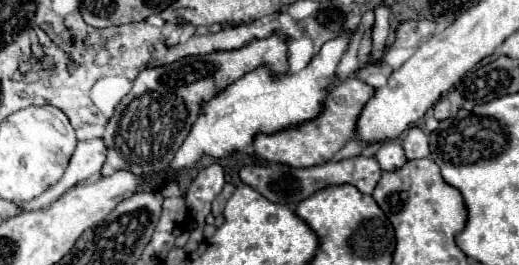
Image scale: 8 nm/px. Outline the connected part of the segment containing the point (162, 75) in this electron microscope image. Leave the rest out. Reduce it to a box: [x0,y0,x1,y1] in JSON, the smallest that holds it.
[101,34,287,192]

